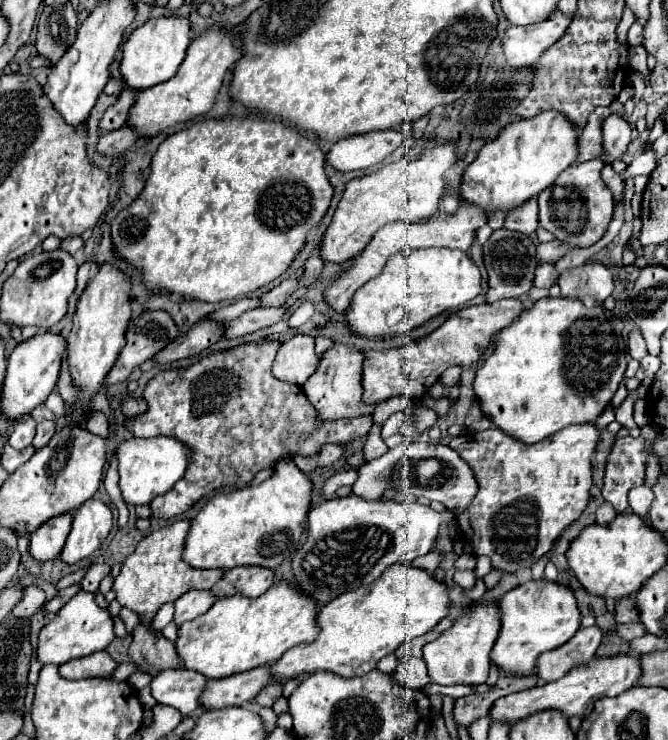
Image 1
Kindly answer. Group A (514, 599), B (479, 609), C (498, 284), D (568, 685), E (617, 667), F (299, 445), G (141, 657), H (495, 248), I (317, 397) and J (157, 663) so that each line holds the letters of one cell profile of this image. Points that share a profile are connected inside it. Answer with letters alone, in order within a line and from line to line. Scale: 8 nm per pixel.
A
B
C H
D E
F
G J
I

